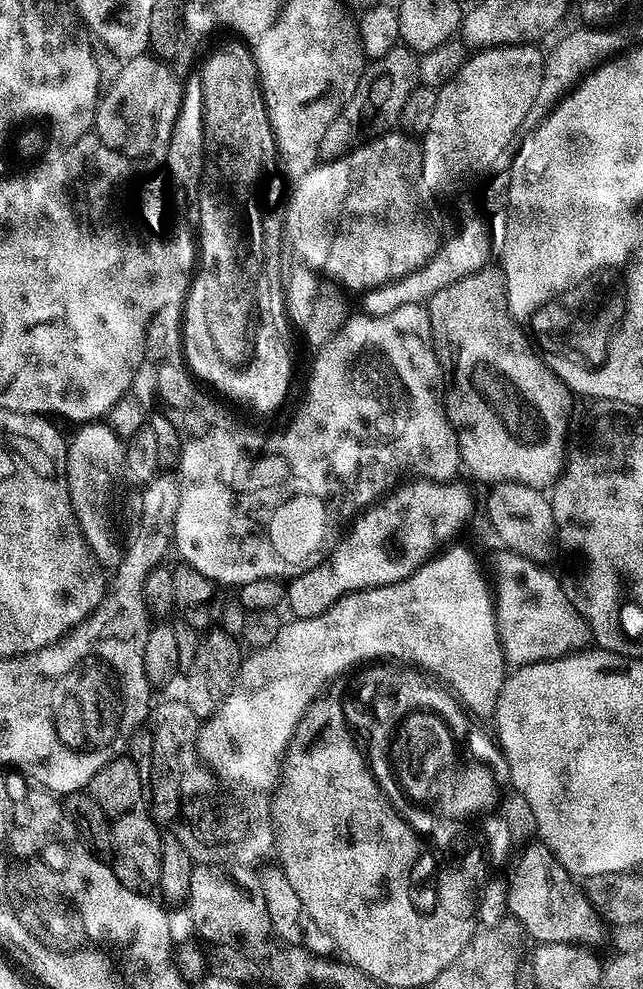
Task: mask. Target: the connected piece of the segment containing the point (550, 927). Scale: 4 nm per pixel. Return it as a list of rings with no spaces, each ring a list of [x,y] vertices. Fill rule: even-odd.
[[[529,842],[523,845],[524,853],[520,861],[512,868],[512,877],[507,877],[508,906],[507,911],[511,919],[514,918],[524,927],[528,936],[533,936],[540,944],[571,944],[575,942],[580,946],[592,946],[604,936],[606,931],[599,913],[596,911],[593,901],[588,900],[575,888],[567,870],[554,858],[554,854],[542,842]]]

